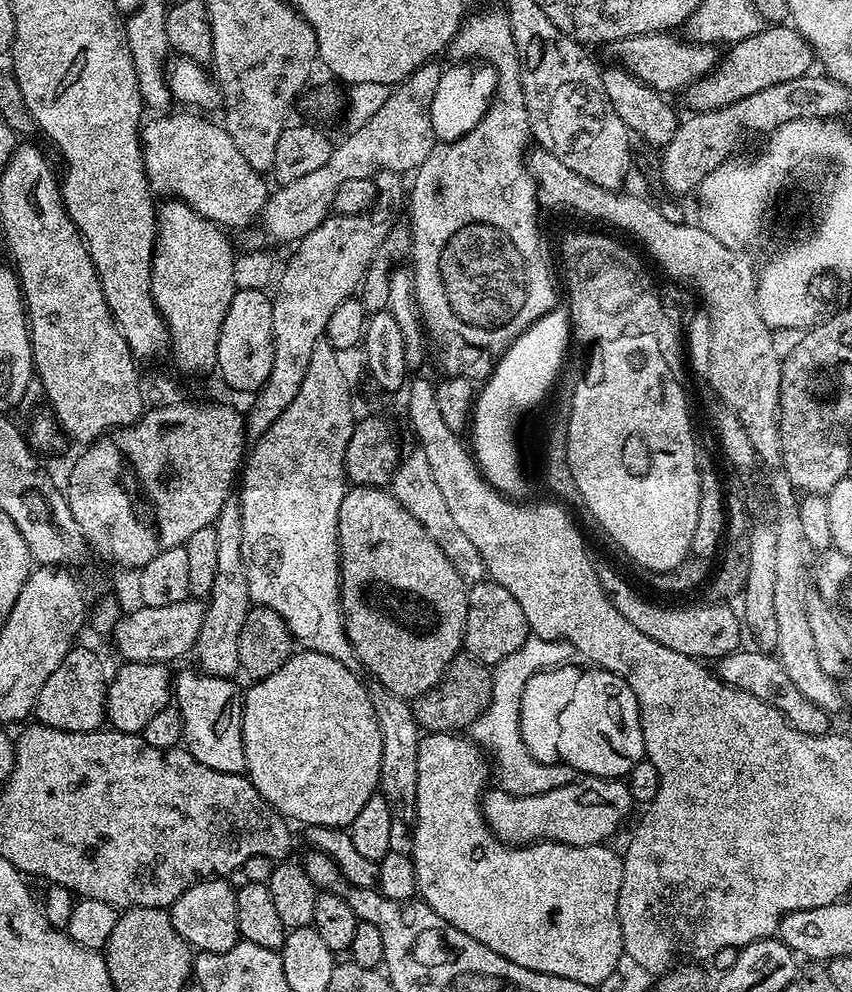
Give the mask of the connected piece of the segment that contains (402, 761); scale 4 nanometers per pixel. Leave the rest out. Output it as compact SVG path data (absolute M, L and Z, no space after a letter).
M369 679L366 684L368 697L374 706L378 726L382 734L382 770L379 791L386 798L392 816L404 820L404 804L416 804L412 788L418 790L418 746L422 739L422 729L412 712L412 704L405 697L386 690L377 680Z

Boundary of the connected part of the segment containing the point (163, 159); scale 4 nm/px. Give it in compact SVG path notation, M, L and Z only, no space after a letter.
M180 110L177 116L160 114L157 120L143 125L140 134L140 143L144 149L144 172L148 175L148 184L153 193L164 198L175 198L184 201L198 214L207 220L214 220L225 229L248 228L252 223L261 219L264 207L270 195L270 187L252 169L250 161L244 157L245 149L230 138L230 134L219 123L211 124L203 120L203 115L191 116L188 110Z

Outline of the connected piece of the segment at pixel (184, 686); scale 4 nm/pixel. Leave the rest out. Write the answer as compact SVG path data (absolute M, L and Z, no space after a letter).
M195 667L185 672L176 672L174 676L174 704L179 708L184 723L183 743L186 751L202 766L210 766L210 770L219 772L245 771L244 739L242 738L242 714L244 713L244 692L235 683L235 679L227 676L210 676L201 674Z

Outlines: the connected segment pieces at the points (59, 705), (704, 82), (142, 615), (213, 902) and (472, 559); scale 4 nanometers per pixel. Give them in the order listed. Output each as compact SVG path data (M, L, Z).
M81 646L72 647L62 658L62 666L46 678L36 699L34 716L48 728L67 732L94 732L106 724L108 706L108 680L104 676L104 664L96 652Z
M764 26L758 34L746 38L742 42L731 45L728 52L719 57L718 63L707 76L688 85L683 93L684 100L689 104L692 112L714 112L718 108L725 108L742 98L750 98L750 94L758 94L758 90L766 90L770 86L778 86L778 82L790 82L799 76L809 75L811 64L814 64L814 53L799 32L791 26Z
M189 598L182 602L174 602L174 606L136 606L132 613L121 615L114 629L116 636L116 652L121 661L154 662L162 664L173 662L179 656L193 651L198 638L198 630L202 630L202 618L205 605L199 599Z
M227 879L199 880L172 903L170 915L174 922L174 930L178 930L178 934L182 934L184 941L197 953L225 952L240 940L236 917L236 890Z
M416 446L413 447L413 452L407 456L408 453L397 463L396 470L392 474L390 481L392 496L406 510L410 510L410 514L414 514L414 518L418 518L418 522L422 522L426 534L430 534L430 538L434 538L434 542L438 542L442 554L446 554L446 558L450 558L454 570L458 570L458 574L464 581L479 582L485 579L482 554L478 554L474 542L470 542L470 538L466 538L466 534L462 534L458 522L454 522L450 510L442 498L442 493L438 490L437 483L434 482L433 471L430 470L426 454L419 446Z

